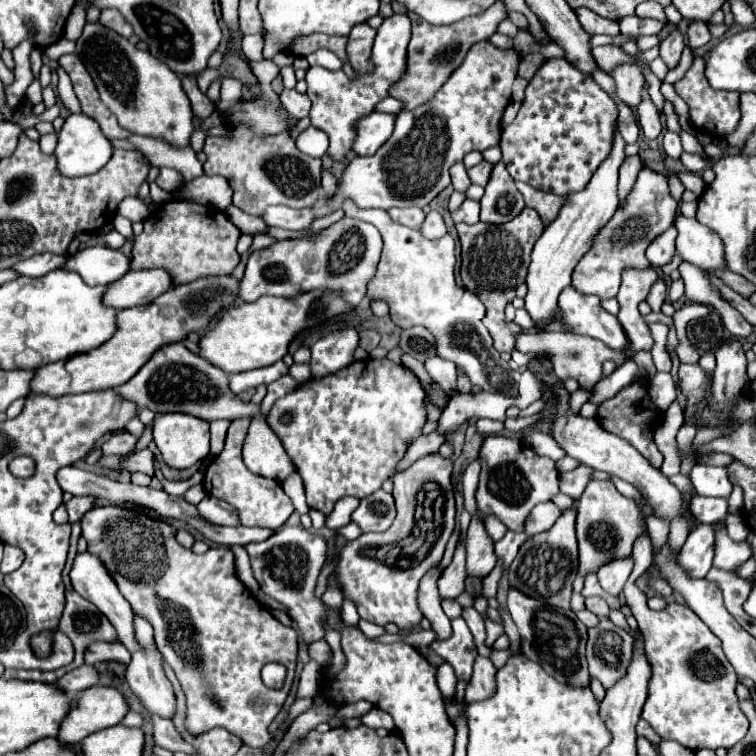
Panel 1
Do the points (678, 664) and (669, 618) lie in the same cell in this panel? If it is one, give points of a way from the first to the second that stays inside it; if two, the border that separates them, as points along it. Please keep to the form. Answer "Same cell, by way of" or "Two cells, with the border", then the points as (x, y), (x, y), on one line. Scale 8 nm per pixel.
Same cell, by way of (679, 641)

